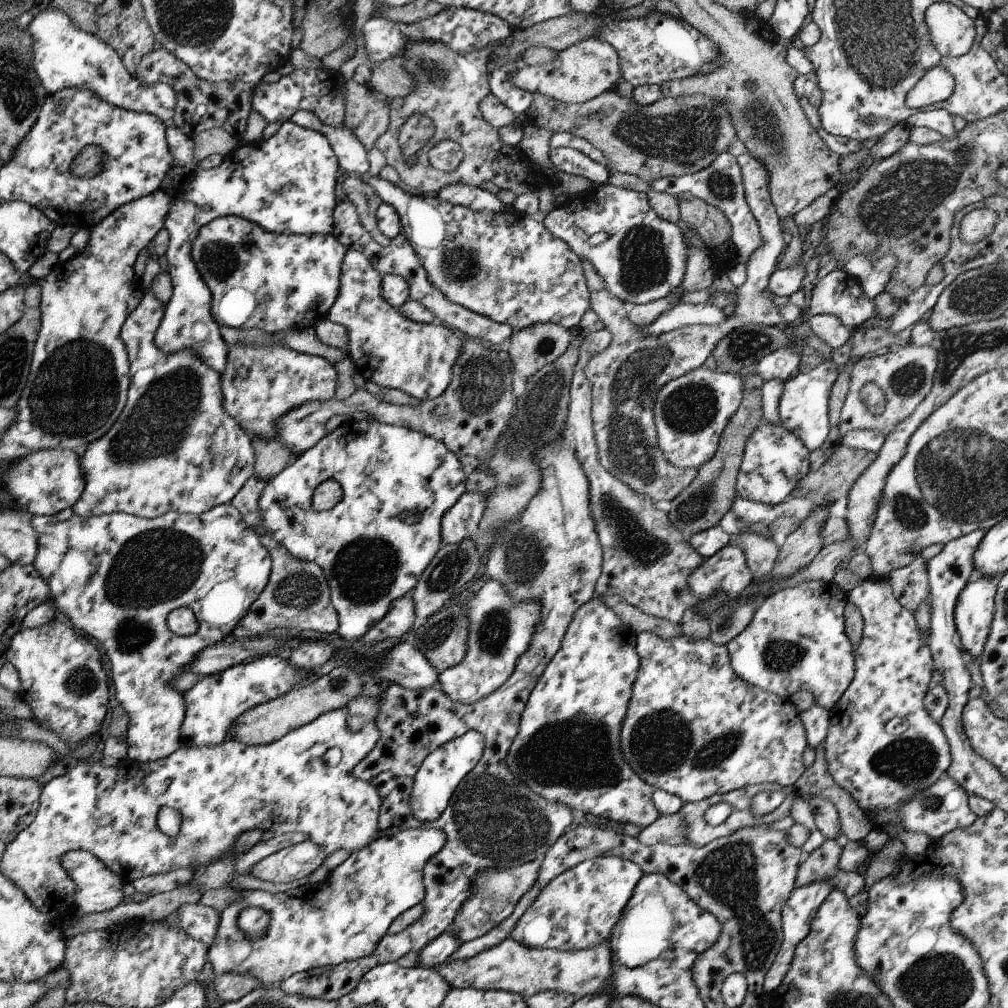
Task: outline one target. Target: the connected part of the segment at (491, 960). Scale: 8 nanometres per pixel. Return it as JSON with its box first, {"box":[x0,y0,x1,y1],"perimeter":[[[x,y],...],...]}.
{"box":[434,938,613,999],"perimeter":[[[508,938],[472,959],[446,960],[434,968],[451,989],[470,987],[482,990],[502,989],[521,994],[525,999],[540,991],[556,991],[571,994],[579,999],[586,995],[593,995],[611,984],[613,953],[608,941],[590,948],[561,951],[527,947]]]}

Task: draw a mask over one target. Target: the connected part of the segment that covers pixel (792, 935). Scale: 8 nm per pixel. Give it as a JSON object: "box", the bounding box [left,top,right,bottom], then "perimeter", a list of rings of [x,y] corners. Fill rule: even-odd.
{"box":[763,881,834,994],"perimeter":[[[822,881],[821,883],[812,883],[803,887],[798,887],[790,895],[781,912],[781,926],[783,928],[783,943],[781,949],[776,955],[775,961],[772,963],[770,970],[765,976],[763,984],[766,994],[772,994],[782,984],[786,973],[789,972],[790,965],[798,944],[808,936],[811,929],[812,919],[816,916],[818,908],[826,900],[830,891],[834,890],[833,883]]]}

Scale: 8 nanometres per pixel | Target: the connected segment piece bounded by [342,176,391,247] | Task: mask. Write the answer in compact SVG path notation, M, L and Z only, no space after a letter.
M350 176L343 182L343 191L351 203L356 205L359 212L359 219L366 232L381 246L385 247L391 243L377 225L376 211L383 203L383 200L376 194L376 191L365 183L360 177Z

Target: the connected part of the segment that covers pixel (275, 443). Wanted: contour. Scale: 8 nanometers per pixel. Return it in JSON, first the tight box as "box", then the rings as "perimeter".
{"box":[253,437,297,482],"perimeter":[[[255,437],[253,444],[256,446],[256,470],[253,474],[267,482],[297,457],[293,456],[294,450],[289,449],[278,438],[264,441]]]}

